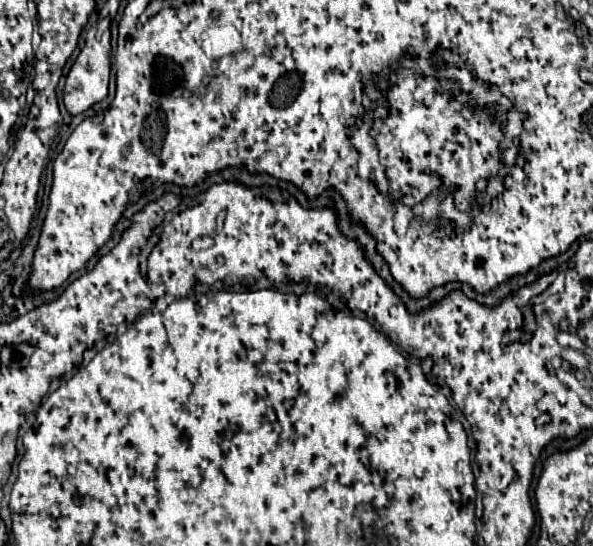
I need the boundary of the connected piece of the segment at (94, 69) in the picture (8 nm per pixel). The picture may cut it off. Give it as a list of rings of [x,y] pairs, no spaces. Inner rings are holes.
[[[111,32],[103,33],[95,52],[90,52],[90,43],[86,42],[77,61],[73,63],[65,87],[63,103],[71,115],[79,115],[103,101],[109,93],[109,75],[111,75]]]

